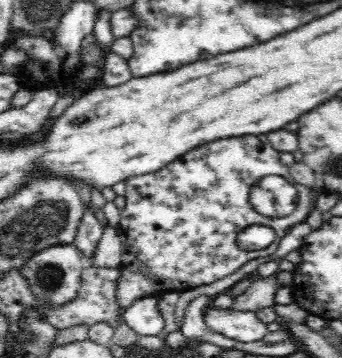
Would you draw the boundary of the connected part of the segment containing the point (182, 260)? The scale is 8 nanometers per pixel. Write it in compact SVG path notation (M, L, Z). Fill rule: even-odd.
M254 135L216 139L215 141L208 142L202 146L197 146L196 148L189 150L186 154L182 154L180 158L176 158L175 161L169 162L166 166L164 166L164 168L160 168L160 170L157 170L154 173L128 178L128 180L125 181L126 205L119 212L120 222L117 227L119 239L122 245L121 266L123 269L123 277L120 278L120 282L118 282L118 301L120 301L120 305L126 308L132 304L132 301L135 298L140 298L144 295L160 296L168 291L176 291L176 294L184 294L185 290L196 290L196 286L202 286L202 284L212 284L212 282L218 280L218 278L224 278L224 276L228 276L228 274L236 272L236 270L238 270L238 268L240 268L243 264L246 264L248 260L254 260L254 258L260 258L260 256L268 256L269 254L272 254L276 250L280 240L288 234L289 230L295 224L305 222L310 212L313 211L314 206L310 196L311 189L308 186L296 183L295 179L291 176L289 166L280 161L280 154L278 151L270 143L267 141L262 142ZM270 174L282 176L285 180L288 180L296 187L296 190L298 191L296 210L294 210L290 216L286 216L286 218L276 218L276 220L272 220L267 223L267 227L271 228L275 232L274 242L270 244L270 246L267 246L262 250L247 251L240 248L240 245L238 245L238 239L236 239L238 238L238 234L240 234L244 228L248 228L248 226L252 225L256 226L262 222L261 217L253 212L253 208L248 211L246 200L249 193L249 188L252 183L256 182L256 180L260 180L262 176L270 176Z

